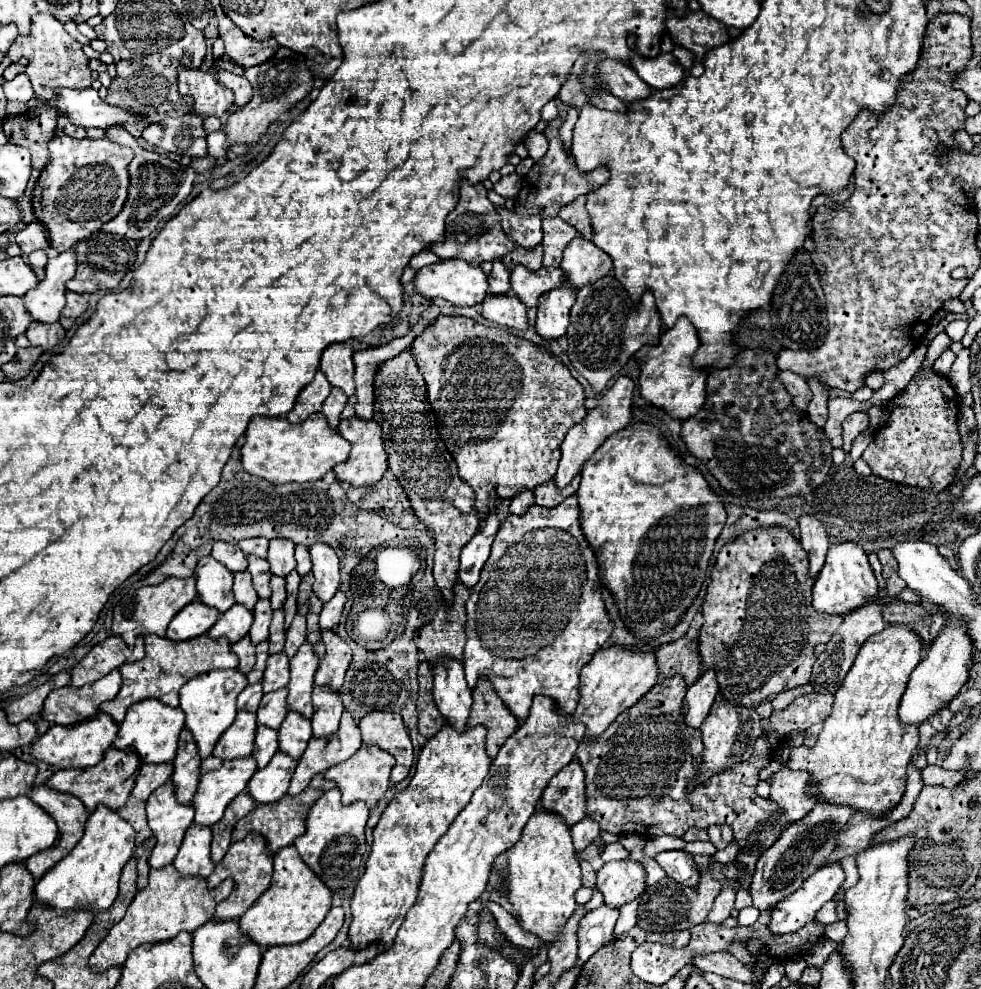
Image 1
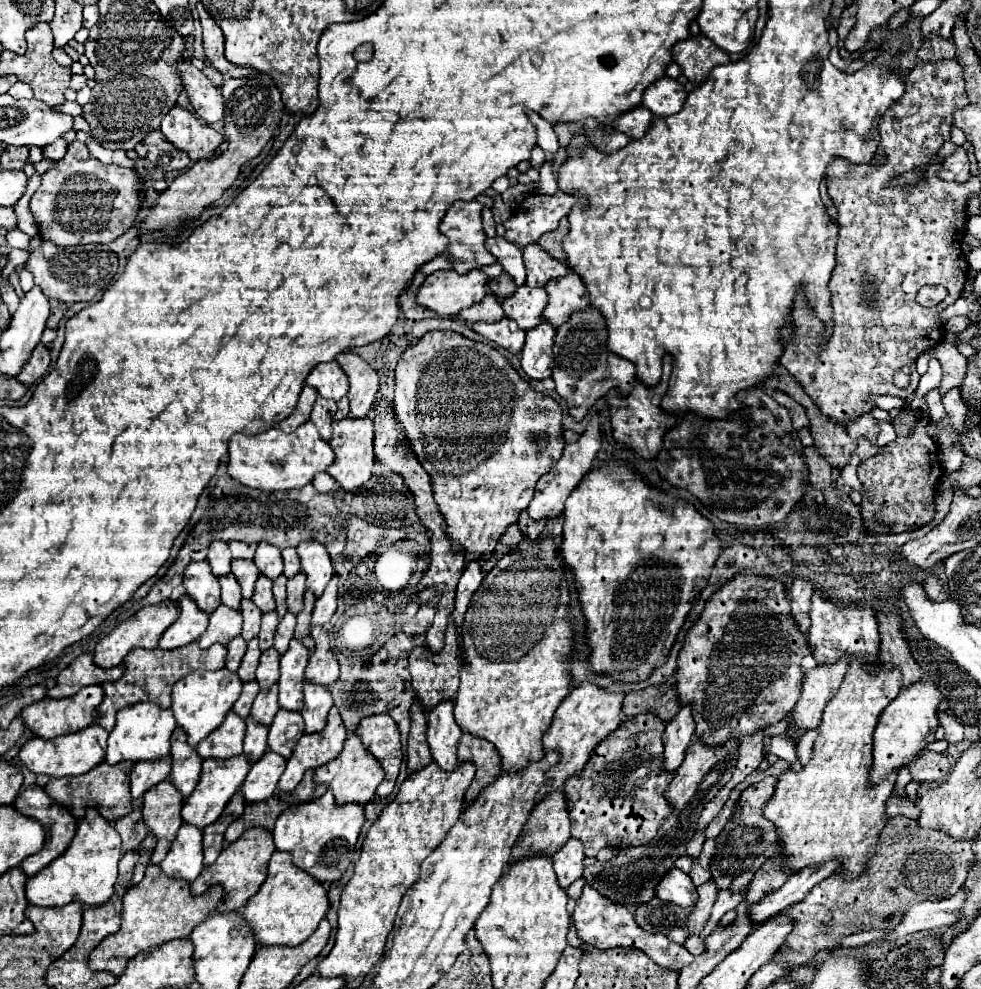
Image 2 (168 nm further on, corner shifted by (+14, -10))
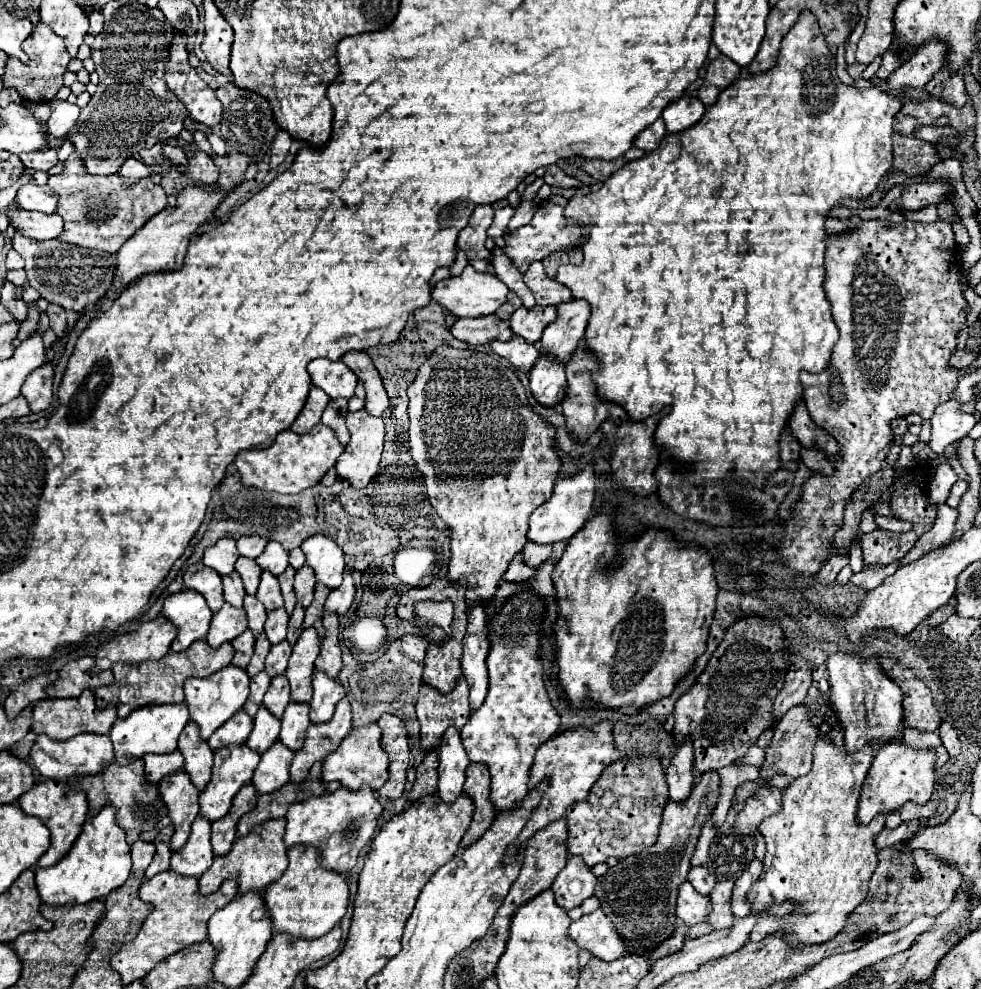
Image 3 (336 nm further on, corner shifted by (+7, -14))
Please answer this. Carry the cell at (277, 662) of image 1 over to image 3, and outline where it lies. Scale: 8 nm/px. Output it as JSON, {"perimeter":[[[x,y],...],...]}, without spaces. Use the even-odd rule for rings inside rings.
{"perimeter":[[[282,640],[280,644],[274,644],[266,656],[266,672],[274,678],[286,672],[288,666],[288,658],[290,658],[292,646],[288,644],[288,640]]]}

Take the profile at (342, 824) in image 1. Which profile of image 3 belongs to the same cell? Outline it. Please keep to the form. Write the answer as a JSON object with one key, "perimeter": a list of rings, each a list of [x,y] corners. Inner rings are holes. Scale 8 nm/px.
{"perimeter":[[[342,786],[332,794],[312,796],[308,800],[292,804],[286,814],[288,824],[284,842],[286,846],[294,844],[316,846],[318,852],[324,856],[324,868],[346,874],[354,868],[360,850],[372,840],[380,816],[382,806],[376,798],[376,792],[370,786],[360,786],[358,790]]]}

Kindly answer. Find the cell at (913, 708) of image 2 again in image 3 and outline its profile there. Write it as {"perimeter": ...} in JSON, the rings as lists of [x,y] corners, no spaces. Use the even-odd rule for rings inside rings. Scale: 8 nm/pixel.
{"perimeter":[[[902,740],[878,748],[860,792],[856,822],[860,826],[866,826],[876,814],[896,812],[906,802],[914,802],[918,806],[926,804],[934,790],[934,760],[936,756],[932,754],[932,750],[916,750]]]}

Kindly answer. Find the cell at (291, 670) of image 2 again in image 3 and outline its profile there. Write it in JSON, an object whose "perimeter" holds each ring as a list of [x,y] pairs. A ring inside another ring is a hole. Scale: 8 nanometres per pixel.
{"perimeter":[[[314,628],[304,630],[298,642],[294,644],[294,650],[286,668],[286,678],[290,682],[294,702],[312,700],[312,674],[314,674],[314,660],[318,656],[318,650],[320,650],[318,632]]]}

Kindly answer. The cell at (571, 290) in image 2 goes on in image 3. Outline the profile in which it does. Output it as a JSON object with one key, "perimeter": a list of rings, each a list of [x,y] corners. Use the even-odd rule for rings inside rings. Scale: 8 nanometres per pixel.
{"perimeter":[[[566,302],[558,306],[558,320],[548,326],[540,338],[540,352],[550,360],[568,364],[578,342],[584,336],[588,324],[588,304],[586,302]]]}

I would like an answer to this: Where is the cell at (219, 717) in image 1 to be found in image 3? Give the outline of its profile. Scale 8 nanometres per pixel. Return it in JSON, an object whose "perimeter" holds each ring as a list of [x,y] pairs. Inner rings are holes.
{"perimeter":[[[234,664],[214,672],[212,676],[190,678],[188,682],[184,682],[184,694],[186,694],[186,704],[190,710],[190,720],[194,720],[200,726],[200,734],[204,740],[208,740],[214,730],[218,730],[228,718],[232,718],[244,706],[248,698],[248,686],[250,686],[250,678],[246,670]]]}

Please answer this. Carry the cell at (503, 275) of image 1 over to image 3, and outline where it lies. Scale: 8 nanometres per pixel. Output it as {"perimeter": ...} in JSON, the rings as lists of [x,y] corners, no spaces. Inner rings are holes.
{"perimeter":[[[490,314],[488,318],[458,318],[450,332],[454,338],[470,346],[484,346],[490,344],[492,340],[508,342],[514,336],[508,322],[500,320],[494,314]]]}

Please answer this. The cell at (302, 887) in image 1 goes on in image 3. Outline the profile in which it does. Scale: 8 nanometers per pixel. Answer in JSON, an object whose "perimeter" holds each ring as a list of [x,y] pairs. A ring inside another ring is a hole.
{"perimeter":[[[296,844],[288,848],[290,866],[286,872],[266,888],[264,900],[272,916],[274,932],[288,932],[302,938],[318,938],[328,934],[346,914],[348,908],[348,882],[344,874],[326,870],[320,864],[320,854],[312,846]]]}

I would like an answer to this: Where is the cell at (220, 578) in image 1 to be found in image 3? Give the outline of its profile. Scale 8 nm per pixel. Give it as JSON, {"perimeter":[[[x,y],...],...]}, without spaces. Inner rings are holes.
{"perimeter":[[[202,562],[190,564],[186,568],[184,586],[198,590],[206,598],[206,604],[212,612],[216,612],[224,604],[220,574],[216,574],[216,570],[212,570],[212,568],[206,568]]]}

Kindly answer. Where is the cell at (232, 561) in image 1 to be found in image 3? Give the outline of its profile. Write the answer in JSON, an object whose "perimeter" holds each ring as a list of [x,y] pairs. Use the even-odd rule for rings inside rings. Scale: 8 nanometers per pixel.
{"perimeter":[[[222,538],[220,542],[208,546],[202,556],[202,564],[208,568],[214,568],[220,576],[230,574],[234,570],[234,562],[238,560],[238,548],[236,540],[232,538]]]}

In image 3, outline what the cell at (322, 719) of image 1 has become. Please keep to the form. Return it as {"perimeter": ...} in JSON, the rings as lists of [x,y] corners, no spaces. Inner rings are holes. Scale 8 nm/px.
{"perimeter":[[[316,672],[312,684],[314,696],[310,700],[310,720],[314,724],[322,724],[332,718],[334,706],[346,696],[346,690],[338,682],[338,678],[330,678],[324,672]]]}

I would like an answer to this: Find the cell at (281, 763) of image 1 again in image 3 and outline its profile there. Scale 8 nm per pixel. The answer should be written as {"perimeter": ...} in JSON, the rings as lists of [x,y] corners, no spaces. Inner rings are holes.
{"perimeter":[[[276,742],[274,746],[270,746],[262,754],[260,764],[252,776],[252,784],[256,786],[256,790],[260,794],[270,794],[280,786],[284,786],[290,780],[292,758],[294,758],[294,752],[282,742]]]}

